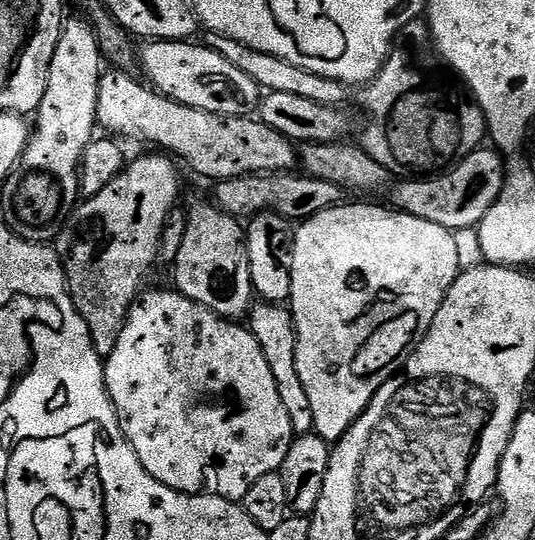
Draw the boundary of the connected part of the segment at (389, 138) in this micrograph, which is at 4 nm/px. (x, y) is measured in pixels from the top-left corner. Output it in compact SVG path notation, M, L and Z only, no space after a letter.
M424 19L407 22L407 26L397 31L397 39L389 49L389 59L385 61L375 79L364 85L360 92L361 108L365 111L365 125L361 128L361 140L359 139L360 147L394 177L440 176L442 172L454 168L460 160L467 158L486 143L485 111L477 104L473 91L465 85L464 80L456 74L450 75L446 65L439 59L429 25Z

